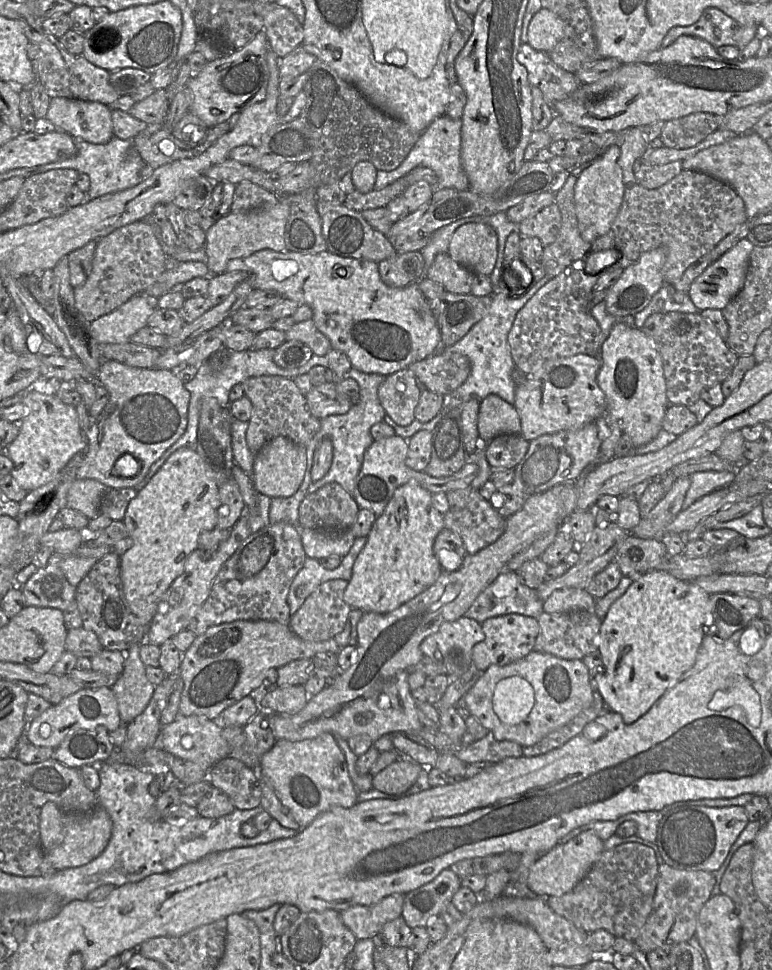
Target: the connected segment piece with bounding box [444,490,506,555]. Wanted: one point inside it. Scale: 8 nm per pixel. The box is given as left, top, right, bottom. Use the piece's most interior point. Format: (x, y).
(478, 524)

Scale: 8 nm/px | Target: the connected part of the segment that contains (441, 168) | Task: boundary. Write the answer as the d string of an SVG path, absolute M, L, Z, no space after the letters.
M446 115L437 117L420 138L415 142L402 163L392 171L377 171L374 190L381 190L397 179L404 177L415 167L432 169L437 175L434 189L453 188L466 190L470 188L469 180L461 162L461 127L462 118L452 119Z

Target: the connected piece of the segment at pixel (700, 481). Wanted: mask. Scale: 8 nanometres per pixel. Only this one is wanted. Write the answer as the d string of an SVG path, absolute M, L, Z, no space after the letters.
M736 470L703 471L690 476L691 484L685 495L682 509L686 509L702 497L734 482Z

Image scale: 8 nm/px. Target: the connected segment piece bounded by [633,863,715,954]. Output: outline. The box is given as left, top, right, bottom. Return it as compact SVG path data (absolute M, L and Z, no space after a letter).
M666 863L659 865L652 911L638 937L633 941L636 947L645 954L656 949L668 953L676 944L688 942L696 933L698 914L712 897L714 885L714 872L680 870Z

